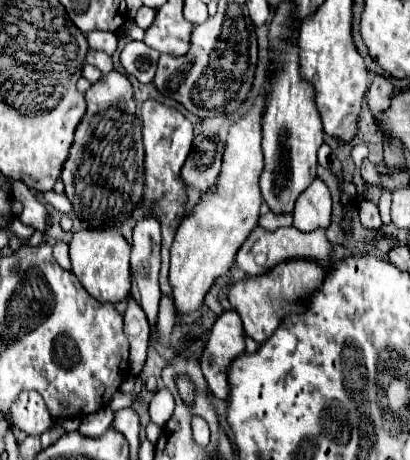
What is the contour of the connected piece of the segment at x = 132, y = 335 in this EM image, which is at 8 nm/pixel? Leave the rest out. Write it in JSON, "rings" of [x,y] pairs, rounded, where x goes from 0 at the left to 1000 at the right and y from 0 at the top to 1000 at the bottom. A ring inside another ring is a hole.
{"rings":[[[315,646],[315,663],[305,676],[305,728],[320,750],[320,772],[315,772],[320,815],[339,815],[359,776],[368,707],[359,702],[349,667],[339,667],[339,659],[324,646]]]}

